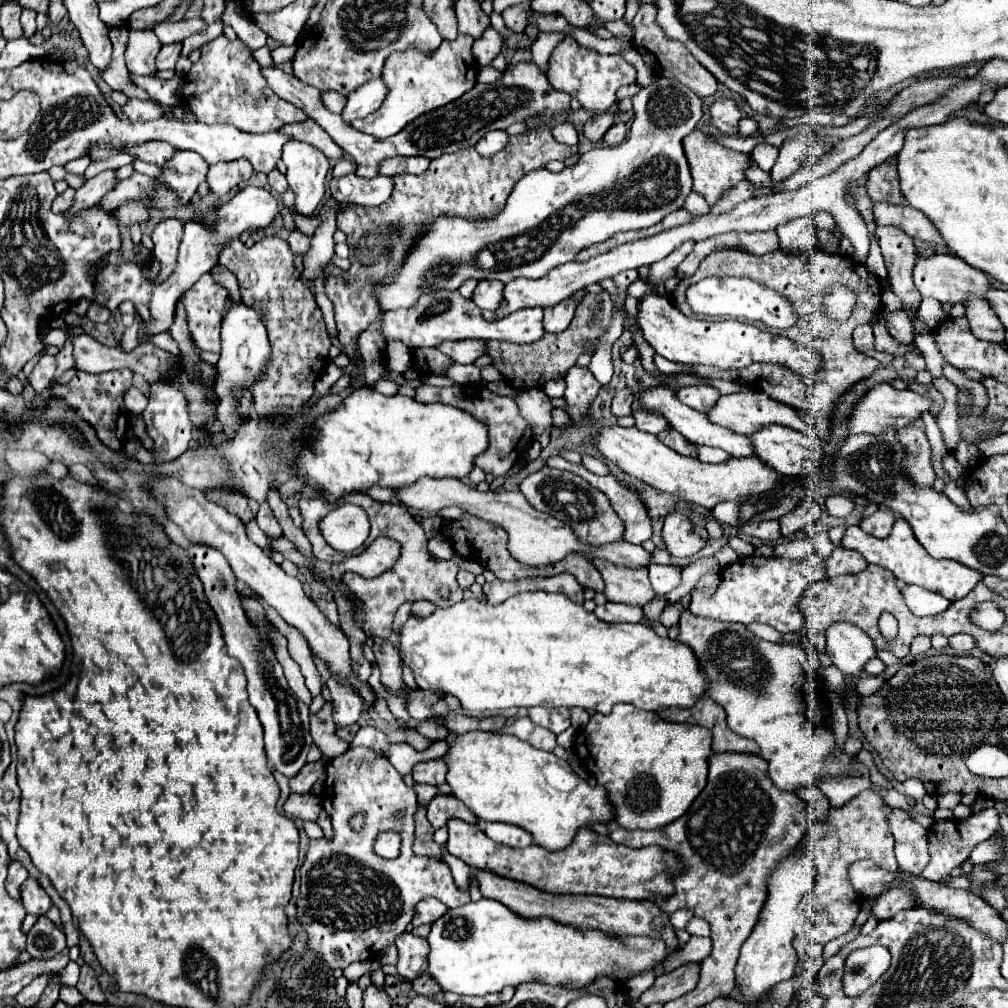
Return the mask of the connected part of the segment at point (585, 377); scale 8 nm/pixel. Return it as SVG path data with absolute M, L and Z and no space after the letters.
M571 367L569 373L565 375L565 413L571 417L575 425L581 425L581 419L589 415L591 401L597 397L601 383L593 377L589 369L583 367Z

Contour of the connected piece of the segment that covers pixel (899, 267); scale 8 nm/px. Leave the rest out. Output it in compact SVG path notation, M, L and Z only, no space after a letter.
M877 227L875 237L881 245L885 265L889 271L889 281L895 295L909 307L913 313L921 303L921 293L913 285L913 267L917 263L917 249L913 239L897 227Z

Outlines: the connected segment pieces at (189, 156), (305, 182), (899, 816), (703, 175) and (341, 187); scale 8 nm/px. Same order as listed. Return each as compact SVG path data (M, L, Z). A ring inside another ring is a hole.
M177 151L169 163L161 169L157 183L167 189L173 189L183 205L187 205L197 191L199 183L207 177L207 163L191 153L191 151Z
M291 141L283 147L283 163L287 165L287 183L295 193L295 211L315 217L325 193L327 157L309 143Z
M893 809L889 815L889 827L895 835L895 857L901 871L921 875L929 863L927 829L915 823L905 811Z
M695 129L693 135L689 135L683 141L683 145L685 145L685 155L689 159L689 165L691 165L693 191L703 195L703 199L707 201L709 207L713 207L717 203L717 199L721 199L721 195L725 195L725 191L729 191L729 187L735 187L741 179L745 179L745 169L751 165L749 155L731 151L727 147L719 147L717 143L707 139L699 129Z
M345 175L331 181L331 195L339 203L351 205L381 205L393 193L393 179L377 175L373 179L361 179L357 175Z

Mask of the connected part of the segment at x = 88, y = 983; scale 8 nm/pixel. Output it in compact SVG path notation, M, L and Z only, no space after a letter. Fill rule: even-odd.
M83 965L81 967L81 977L79 977L79 983L75 985L81 995L89 1001L89 1003L97 1003L97 1005L103 1005L105 1003L105 995L97 983L97 977L93 973L93 969L89 965Z

